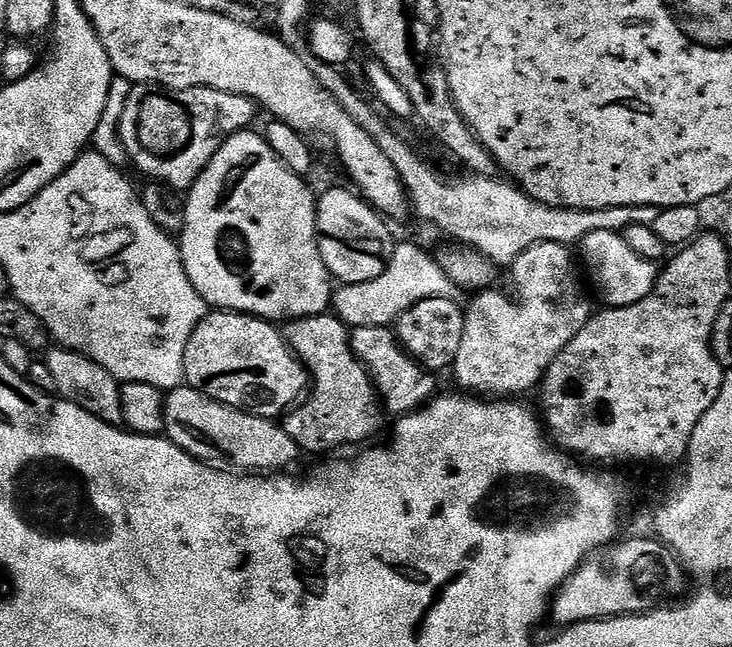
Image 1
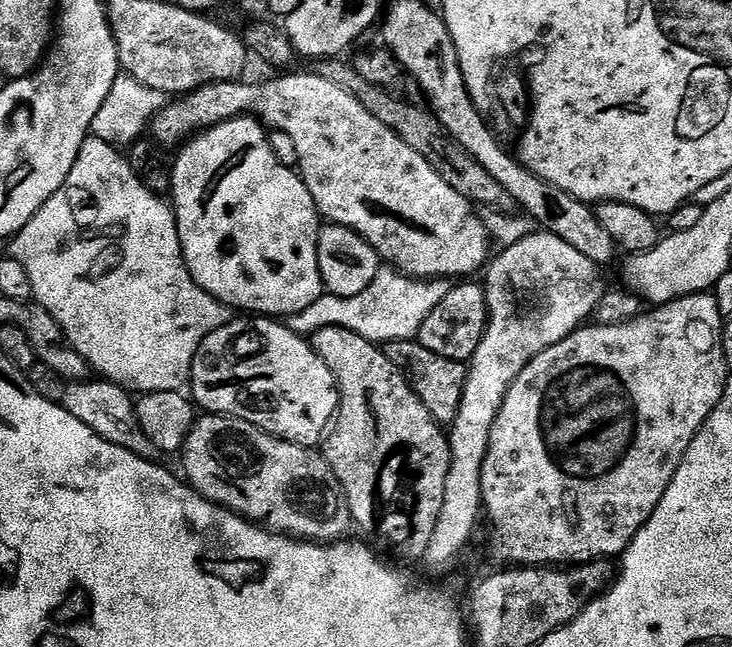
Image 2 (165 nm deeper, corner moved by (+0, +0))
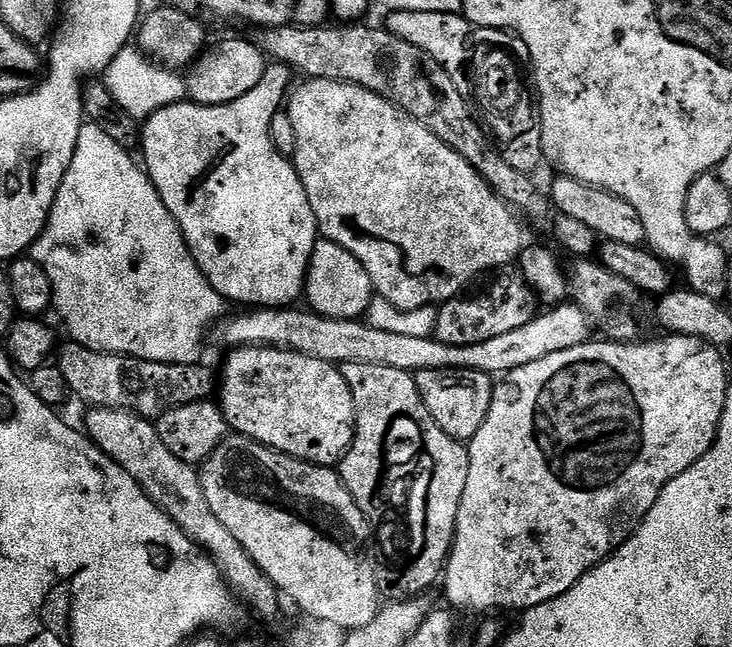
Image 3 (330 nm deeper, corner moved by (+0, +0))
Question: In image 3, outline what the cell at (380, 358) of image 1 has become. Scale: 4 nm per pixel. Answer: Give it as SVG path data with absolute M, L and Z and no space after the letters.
M447 368L446 370L422 370L415 373L418 394L422 394L422 402L426 402L426 410L430 410L430 418L442 426L442 430L452 440L467 442L482 430L482 422L486 422L486 414L490 414L492 401L493 377L487 372L478 370L462 370Z

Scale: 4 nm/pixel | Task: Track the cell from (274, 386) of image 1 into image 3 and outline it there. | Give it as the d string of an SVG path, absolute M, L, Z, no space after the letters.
M249 346L246 348L234 348L227 353L224 360L224 373L218 376L218 403L222 414L226 418L229 429L237 436L245 436L254 442L264 444L267 448L273 448L275 452L281 452L287 456L293 456L299 460L305 460L311 464L323 464L325 466L339 465L348 447L352 445L352 439L356 433L356 407L354 406L354 394L350 394L350 386L346 382L343 371L337 365L330 362L322 362L318 358L310 358L306 354L287 352L285 348L266 348L263 346Z

